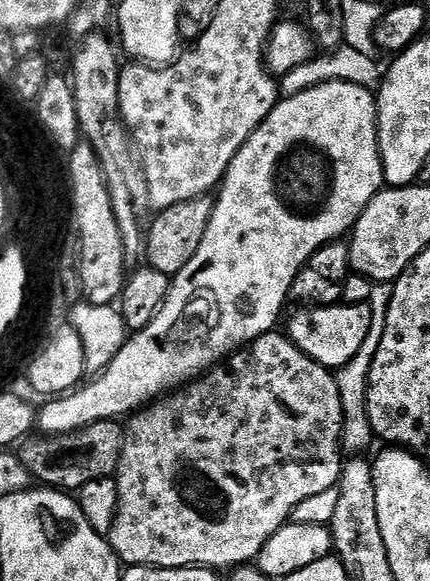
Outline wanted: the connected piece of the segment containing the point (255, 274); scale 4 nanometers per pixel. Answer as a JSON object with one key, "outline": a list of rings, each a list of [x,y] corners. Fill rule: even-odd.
{"outline":[[[337,80],[322,81],[292,97],[283,97],[231,160],[218,186],[219,198],[213,201],[211,218],[201,239],[201,247],[197,247],[193,259],[185,263],[183,270],[175,274],[171,283],[168,306],[211,308],[211,321],[171,322],[167,321],[166,312],[158,313],[155,324],[128,336],[122,354],[115,358],[115,362],[102,376],[90,382],[95,387],[95,393],[83,391],[87,401],[75,396],[75,401],[79,401],[79,405],[87,405],[87,409],[83,409],[79,417],[71,417],[71,421],[86,421],[89,425],[93,421],[126,418],[154,402],[168,387],[179,387],[192,380],[199,364],[203,364],[203,367],[214,366],[220,359],[244,348],[264,333],[272,332],[278,326],[275,324],[279,321],[279,312],[287,297],[289,301],[289,294],[301,270],[315,256],[315,243],[319,241],[326,247],[342,238],[339,236],[352,228],[363,209],[384,188],[382,168],[371,169],[376,137],[377,97],[366,85]],[[291,169],[333,169],[333,191],[323,193],[327,197],[327,207],[315,209],[315,217],[301,205],[303,183],[291,177]]]}

